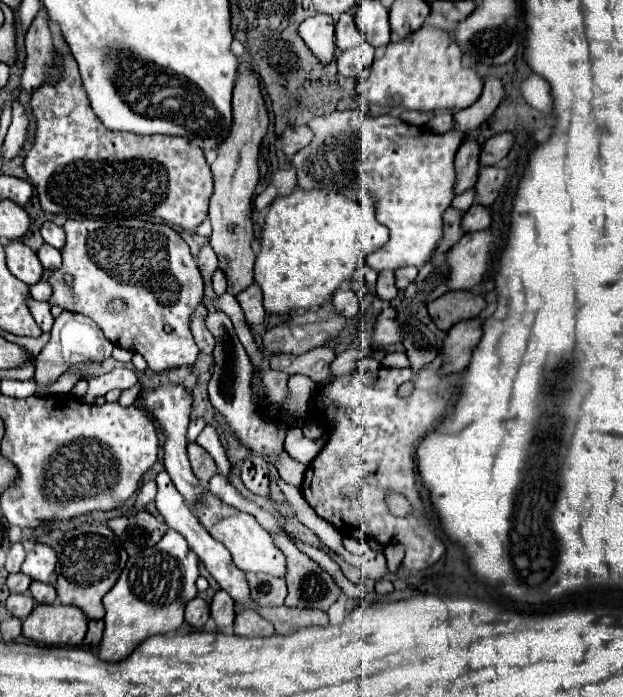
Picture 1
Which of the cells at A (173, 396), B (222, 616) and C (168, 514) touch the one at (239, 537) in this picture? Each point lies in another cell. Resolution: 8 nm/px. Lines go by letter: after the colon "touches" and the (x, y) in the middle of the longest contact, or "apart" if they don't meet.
A: touches (199, 500)
B: apart
C: touches (217, 540)

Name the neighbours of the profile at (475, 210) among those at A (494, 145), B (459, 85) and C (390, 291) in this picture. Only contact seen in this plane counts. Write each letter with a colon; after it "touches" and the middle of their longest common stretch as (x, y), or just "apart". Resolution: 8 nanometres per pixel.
A: apart
B: apart
C: apart

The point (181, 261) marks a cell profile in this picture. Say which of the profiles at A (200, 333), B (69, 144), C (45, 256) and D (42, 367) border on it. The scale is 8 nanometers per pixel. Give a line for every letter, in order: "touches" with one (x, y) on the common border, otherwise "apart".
A: touches (190, 329)
B: touches (108, 219)
C: touches (60, 261)
D: touches (94, 322)

